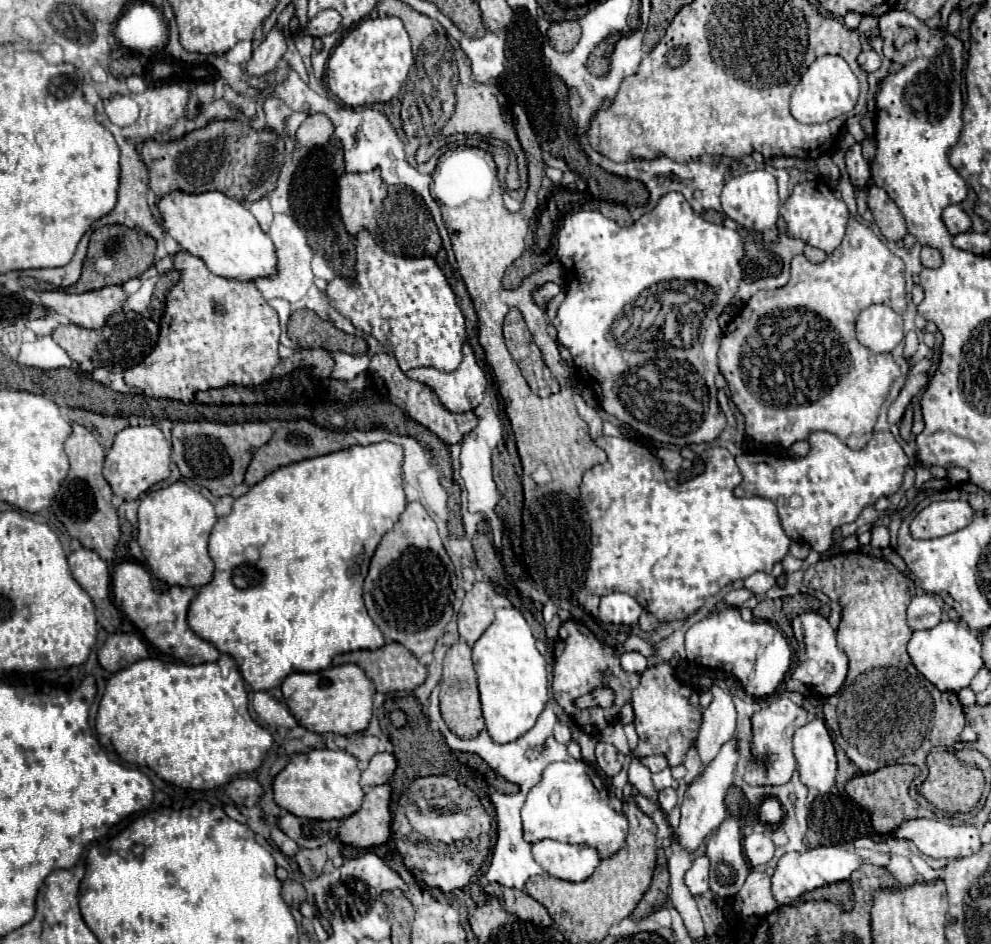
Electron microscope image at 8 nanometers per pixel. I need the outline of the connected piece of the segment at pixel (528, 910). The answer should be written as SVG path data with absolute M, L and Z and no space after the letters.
M492 882L487 885L487 893L496 895L504 905L504 909L511 913L517 914L521 920L533 922L537 926L551 926L553 920L547 912L547 908L543 904L539 904L535 898L531 898L525 892L519 892L514 888L507 888L497 882Z

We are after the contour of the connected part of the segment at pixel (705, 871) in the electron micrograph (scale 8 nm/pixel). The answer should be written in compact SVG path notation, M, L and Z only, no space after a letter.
M707 854L695 856L691 868L685 874L685 886L691 890L693 896L697 896L697 894L703 894L709 890L707 880L709 880L709 858L707 858Z

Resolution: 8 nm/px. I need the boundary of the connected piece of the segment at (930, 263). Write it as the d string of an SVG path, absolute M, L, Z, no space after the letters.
M923 246L921 248L921 264L925 268L937 268L941 264L941 254L935 250L935 248L929 248L929 246Z

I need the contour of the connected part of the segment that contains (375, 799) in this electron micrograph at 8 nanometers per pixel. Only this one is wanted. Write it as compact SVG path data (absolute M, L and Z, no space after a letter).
M389 784L369 788L361 810L341 822L339 840L359 848L373 848L385 844L391 836L389 802L391 802Z

